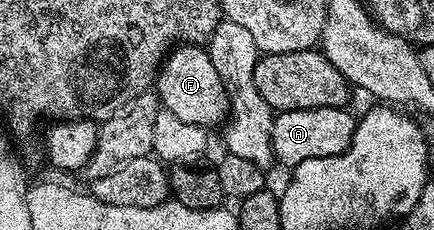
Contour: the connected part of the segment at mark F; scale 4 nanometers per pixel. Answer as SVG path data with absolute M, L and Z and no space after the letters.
M181 44L166 54L157 72L155 93L163 109L187 124L212 128L221 121L222 125L231 114L225 81L219 76L208 49L197 44Z

